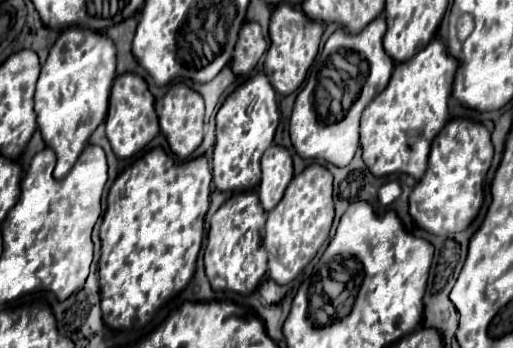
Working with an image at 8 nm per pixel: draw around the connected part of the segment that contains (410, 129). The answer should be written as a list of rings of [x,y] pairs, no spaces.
[[[432,39],[424,51],[394,67],[388,87],[364,109],[360,123],[362,159],[376,175],[406,173],[420,179],[426,171],[430,143],[448,121],[448,97],[458,61],[450,57],[440,39]]]

